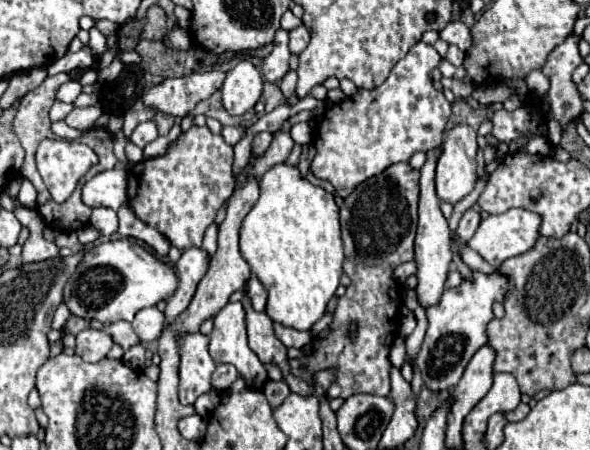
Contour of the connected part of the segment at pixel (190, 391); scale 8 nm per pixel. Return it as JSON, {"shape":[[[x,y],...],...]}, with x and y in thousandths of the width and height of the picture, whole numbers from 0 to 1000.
{"shape":[[[341,740],[310,744],[303,762],[307,762],[303,891],[310,900],[327,900],[337,878],[358,864],[358,833],[364,824],[364,802],[351,780],[354,753],[347,744]]]}

